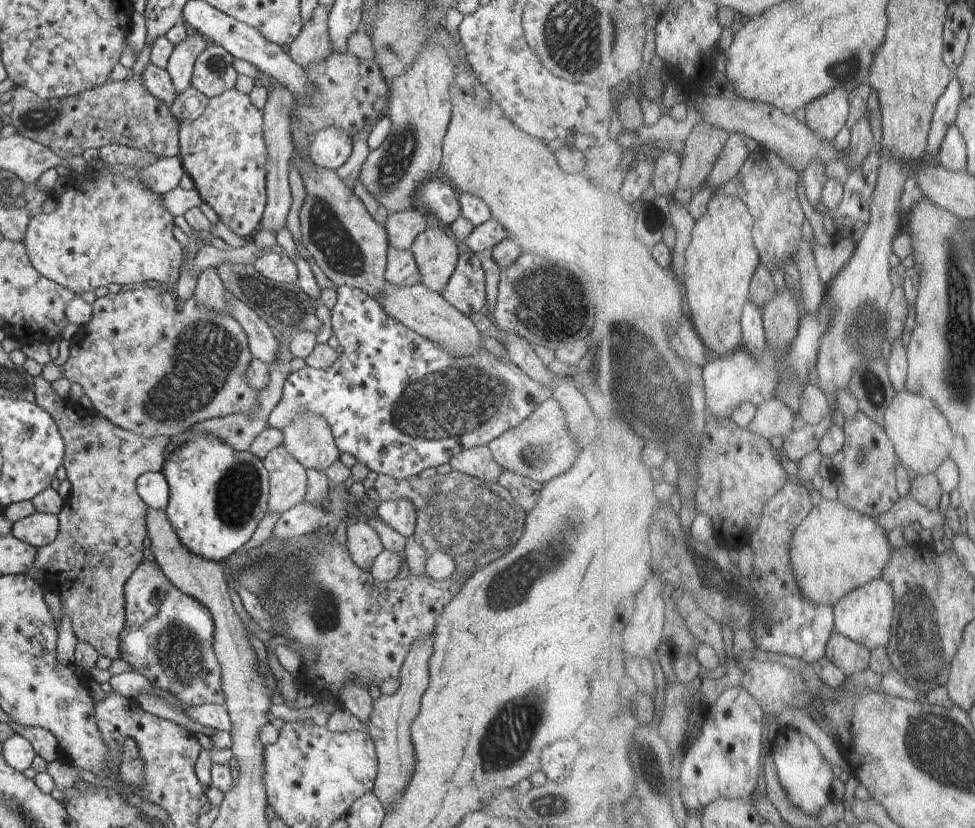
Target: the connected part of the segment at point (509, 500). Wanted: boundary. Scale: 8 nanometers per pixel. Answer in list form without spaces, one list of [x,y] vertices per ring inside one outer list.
[[[451,469],[449,473],[436,473],[428,478],[410,477],[404,481],[398,481],[387,474],[379,474],[374,488],[382,501],[407,499],[413,503],[414,512],[417,514],[413,538],[422,545],[427,558],[437,551],[450,555],[450,558],[454,559],[454,572],[450,578],[465,582],[481,567],[506,554],[506,550],[510,550],[510,546],[514,546],[514,542],[522,538],[522,522],[526,522],[526,510],[536,504],[542,484],[508,469],[503,469],[496,481],[483,481],[482,478],[471,477],[470,474]]]

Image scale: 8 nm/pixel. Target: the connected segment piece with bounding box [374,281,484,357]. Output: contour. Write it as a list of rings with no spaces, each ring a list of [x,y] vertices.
[[[385,281],[383,289],[374,299],[381,304],[386,314],[414,330],[416,334],[445,346],[446,350],[450,350],[450,354],[454,354],[455,357],[458,354],[474,354],[474,350],[484,349],[481,332],[478,331],[472,320],[444,300],[444,297],[436,291],[430,290],[422,284],[402,286]]]

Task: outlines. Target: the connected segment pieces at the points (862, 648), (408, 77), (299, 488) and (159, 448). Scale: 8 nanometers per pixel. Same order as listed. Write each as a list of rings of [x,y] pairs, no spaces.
[[[836,631],[829,642],[830,660],[849,675],[868,670],[873,661],[873,650],[841,632]]]
[[[427,45],[406,71],[388,83],[390,133],[378,148],[370,151],[359,172],[364,188],[386,208],[388,215],[414,207],[417,189],[440,174],[443,138],[451,117],[448,96],[453,78],[454,63],[449,54],[441,47]]]
[[[284,445],[272,449],[263,463],[269,472],[268,511],[288,510],[305,498],[307,472]]]
[[[42,375],[32,378],[35,403],[43,408],[58,425],[65,442],[63,466],[71,488],[64,499],[64,506],[57,514],[58,536],[46,546],[37,550],[35,563],[30,571],[32,578],[42,575],[44,588],[56,592],[73,623],[78,640],[92,644],[100,656],[112,660],[121,658],[120,633],[126,624],[125,582],[142,563],[142,542],[147,536],[145,525],[147,506],[137,493],[137,478],[146,471],[160,471],[165,463],[168,437],[143,437],[120,428],[98,412],[84,412],[72,400],[60,397]]]

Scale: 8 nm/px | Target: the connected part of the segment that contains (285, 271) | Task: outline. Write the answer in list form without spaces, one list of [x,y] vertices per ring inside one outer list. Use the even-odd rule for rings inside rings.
[[[265,251],[262,257],[256,259],[254,266],[261,275],[276,283],[294,285],[298,280],[296,265],[284,253]]]

